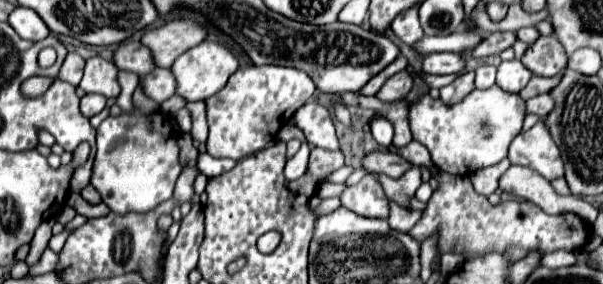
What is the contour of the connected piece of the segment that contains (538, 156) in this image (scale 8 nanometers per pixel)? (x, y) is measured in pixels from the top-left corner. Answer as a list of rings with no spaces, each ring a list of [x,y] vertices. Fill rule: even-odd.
[[[538,121],[530,131],[520,133],[512,141],[508,159],[512,165],[528,167],[548,181],[564,177],[564,163],[560,151],[550,139],[550,133],[542,121]]]

